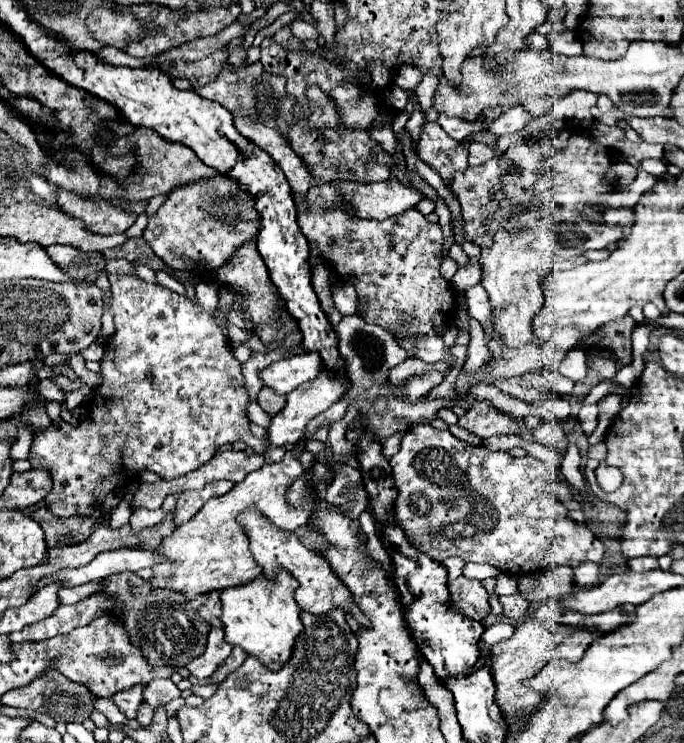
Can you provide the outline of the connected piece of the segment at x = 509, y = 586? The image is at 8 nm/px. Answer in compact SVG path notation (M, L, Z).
M500 573L500 575L496 577L494 593L496 593L496 595L512 595L512 593L516 593L516 587L518 587L518 577Z

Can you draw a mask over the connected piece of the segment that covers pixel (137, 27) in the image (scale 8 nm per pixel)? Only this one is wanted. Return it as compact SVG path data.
M96 7L90 17L86 17L90 35L110 47L126 49L132 41L142 41L156 27L144 21L138 21L134 15L124 15L108 7Z

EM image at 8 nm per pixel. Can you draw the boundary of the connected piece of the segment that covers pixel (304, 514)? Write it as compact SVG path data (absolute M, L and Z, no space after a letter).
M302 439L296 447L296 451L288 451L282 461L268 463L266 467L252 471L246 475L242 483L236 483L232 491L228 491L222 497L210 499L202 511L188 523L180 525L164 543L154 549L156 553L168 557L170 561L178 561L178 565L170 561L162 561L154 565L154 579L150 581L152 587L168 587L174 591L180 591L194 599L196 595L210 593L210 591L222 591L228 587L238 587L250 583L254 577L262 573L262 567L254 561L248 549L248 535L242 531L242 525L236 521L238 513L242 513L248 507L256 507L272 525L276 525L282 531L296 531L298 527L308 523L310 507L290 507L286 499L286 491L290 485L304 477L304 467L296 455L306 451L306 439Z

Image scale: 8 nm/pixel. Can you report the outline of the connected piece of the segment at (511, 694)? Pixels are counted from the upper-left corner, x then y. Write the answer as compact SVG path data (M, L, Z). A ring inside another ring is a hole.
M526 619L516 629L518 631L514 631L514 635L506 641L500 641L500 643L490 645L490 647L482 645L482 649L480 649L482 657L480 657L480 663L476 665L476 669L484 667L484 663L490 659L490 663L492 663L490 673L492 673L494 683L496 683L494 699L496 699L504 717L514 715L516 711L532 711L542 701L542 695L538 691L526 689L522 685L524 679L534 677L546 663L550 663L550 659L566 659L572 663L582 659L588 645L600 637L600 635L594 635L590 631L580 631L580 629L564 627L564 625L550 627L550 621L536 621L536 619Z

